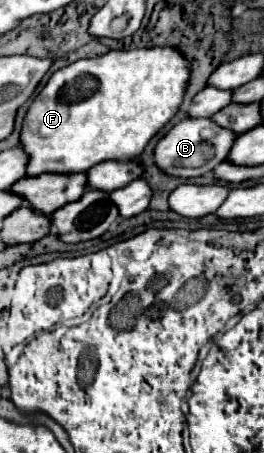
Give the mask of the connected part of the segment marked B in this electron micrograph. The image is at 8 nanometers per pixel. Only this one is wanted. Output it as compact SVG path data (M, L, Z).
M185 119L157 141L153 149L153 163L159 167L161 173L171 177L199 177L225 161L225 153L229 153L229 145L233 145L235 137L237 135L227 133L227 129L217 129L211 119Z

